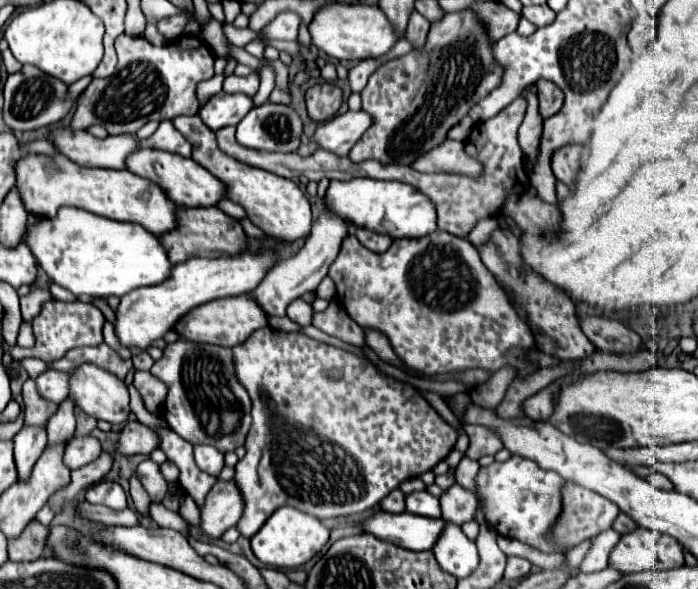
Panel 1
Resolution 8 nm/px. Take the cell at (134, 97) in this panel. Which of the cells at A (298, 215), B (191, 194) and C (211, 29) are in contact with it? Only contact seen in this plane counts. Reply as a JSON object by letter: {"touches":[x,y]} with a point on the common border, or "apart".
{"A":{"touches":[185,114]},"B":"apart","C":{"touches":[207,45]}}

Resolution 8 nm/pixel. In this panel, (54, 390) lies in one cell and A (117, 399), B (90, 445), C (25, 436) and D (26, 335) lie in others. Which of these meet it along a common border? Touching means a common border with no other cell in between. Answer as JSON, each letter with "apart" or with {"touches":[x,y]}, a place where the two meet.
{"A":{"touches":[68,385]},"B":"apart","C":"apart","D":"apart"}

